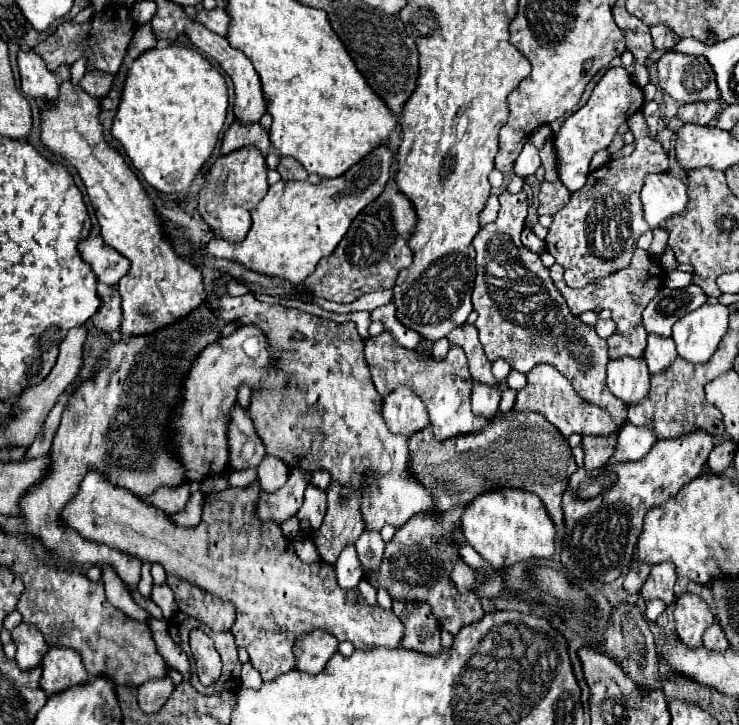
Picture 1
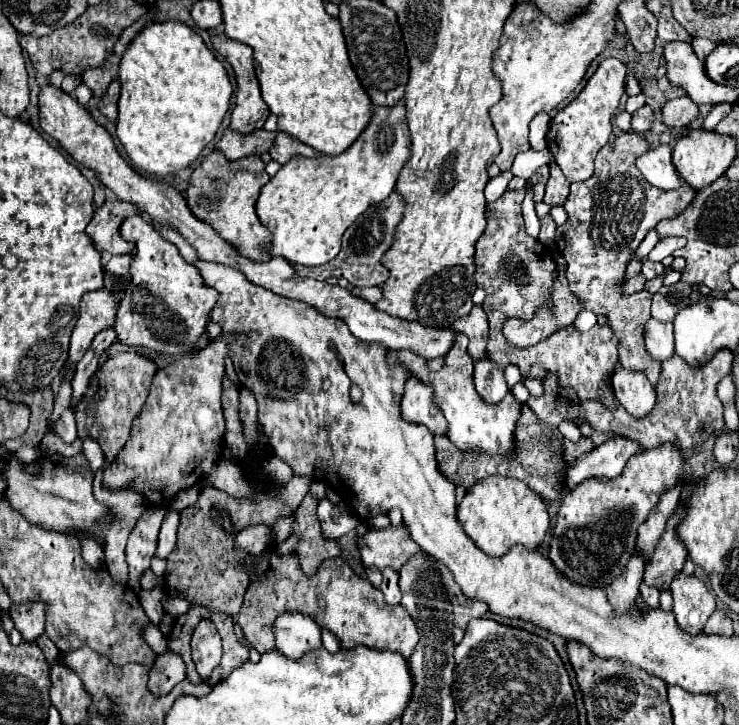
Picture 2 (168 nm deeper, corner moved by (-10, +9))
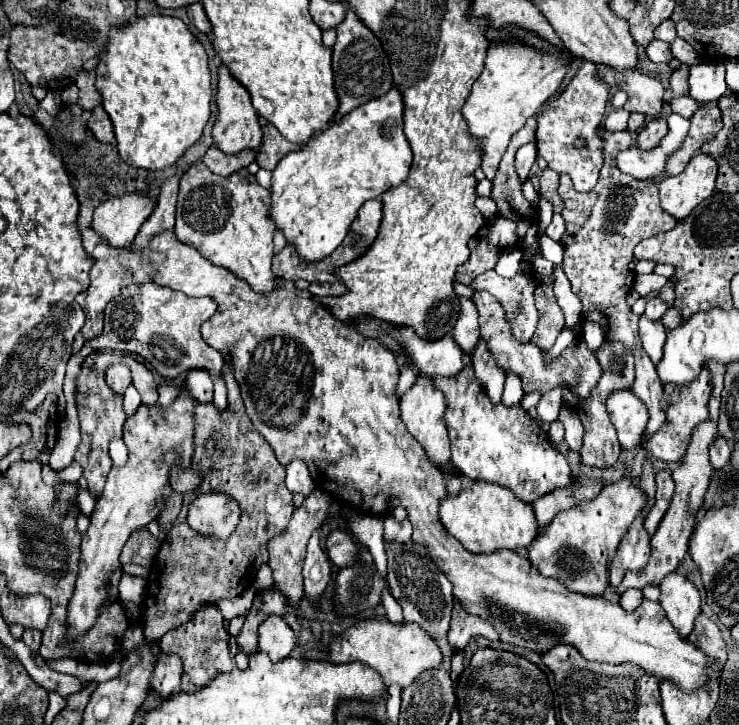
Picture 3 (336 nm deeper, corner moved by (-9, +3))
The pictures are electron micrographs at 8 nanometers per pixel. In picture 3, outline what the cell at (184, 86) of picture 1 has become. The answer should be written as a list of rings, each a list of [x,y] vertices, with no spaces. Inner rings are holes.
[[[146,15],[122,29],[110,31],[106,55],[96,67],[96,87],[102,93],[102,105],[112,119],[118,153],[130,167],[148,171],[174,165],[200,137],[212,115],[212,83],[208,55],[190,29],[176,17]]]

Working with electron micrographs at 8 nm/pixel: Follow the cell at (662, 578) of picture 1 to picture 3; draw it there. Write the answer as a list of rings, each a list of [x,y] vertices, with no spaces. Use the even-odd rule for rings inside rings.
[[[708,419],[706,423],[700,423],[694,429],[686,457],[682,459],[682,465],[678,469],[674,469],[674,473],[672,473],[672,477],[676,481],[676,493],[672,497],[672,503],[670,503],[660,527],[656,529],[656,533],[650,539],[650,547],[652,547],[650,561],[642,571],[628,573],[618,587],[618,593],[624,593],[628,587],[644,589],[646,585],[660,585],[662,579],[666,575],[674,573],[680,567],[680,563],[684,561],[684,555],[688,551],[688,539],[690,539],[692,529],[698,519],[698,511],[704,507],[704,495],[708,491],[708,483],[710,483],[710,475],[712,475],[708,449],[710,449],[710,443],[714,441],[716,435],[718,435],[718,431],[716,431],[716,423],[712,419]]]

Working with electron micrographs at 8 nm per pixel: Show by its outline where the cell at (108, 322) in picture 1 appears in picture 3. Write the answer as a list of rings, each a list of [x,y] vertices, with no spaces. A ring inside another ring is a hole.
[[[180,175],[168,179],[164,185],[162,185],[162,193],[158,197],[158,203],[156,203],[156,209],[154,213],[142,223],[136,239],[132,241],[132,249],[134,251],[140,251],[144,249],[146,245],[150,245],[150,239],[162,231],[174,231],[174,207],[176,207],[176,195],[178,195],[178,181],[180,181]]]

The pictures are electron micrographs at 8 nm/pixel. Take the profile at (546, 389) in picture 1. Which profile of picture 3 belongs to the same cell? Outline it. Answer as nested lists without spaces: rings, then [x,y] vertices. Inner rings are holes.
[[[704,367],[702,373],[690,385],[674,385],[674,383],[664,385],[664,395],[668,399],[666,421],[660,431],[656,431],[654,435],[650,435],[650,439],[640,443],[640,447],[646,449],[646,453],[650,457],[670,463],[670,461],[680,461],[686,455],[694,427],[698,427],[702,421],[708,421],[708,399],[712,393],[712,379],[710,377],[712,377],[710,371]]]

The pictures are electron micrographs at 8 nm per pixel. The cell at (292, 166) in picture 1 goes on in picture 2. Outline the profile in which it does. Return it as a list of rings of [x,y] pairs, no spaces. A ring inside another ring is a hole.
[[[279,131],[275,135],[275,141],[273,141],[273,147],[269,149],[269,155],[279,161],[281,165],[287,163],[293,155],[307,155],[307,157],[315,157],[315,149],[311,149],[309,145],[297,141],[295,137]]]

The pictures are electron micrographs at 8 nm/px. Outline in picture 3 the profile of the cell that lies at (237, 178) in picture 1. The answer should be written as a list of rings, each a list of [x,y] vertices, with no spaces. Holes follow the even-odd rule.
[[[202,161],[194,163],[180,179],[176,205],[176,237],[178,241],[198,249],[214,265],[226,267],[240,279],[248,281],[258,293],[276,287],[272,273],[272,237],[274,223],[268,215],[270,191],[260,187],[256,177],[246,169],[228,177],[212,173]]]

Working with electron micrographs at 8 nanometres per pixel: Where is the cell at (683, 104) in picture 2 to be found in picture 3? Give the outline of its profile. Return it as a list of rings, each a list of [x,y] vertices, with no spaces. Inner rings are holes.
[[[652,119],[650,123],[646,123],[646,127],[640,131],[638,135],[638,147],[640,149],[650,149],[650,147],[656,147],[662,137],[668,133],[668,123],[666,119]]]

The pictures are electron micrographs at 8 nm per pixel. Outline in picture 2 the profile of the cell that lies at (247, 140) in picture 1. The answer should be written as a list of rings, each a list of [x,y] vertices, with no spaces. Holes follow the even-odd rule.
[[[227,129],[223,133],[223,137],[217,141],[215,149],[221,151],[229,161],[235,161],[235,159],[241,159],[245,155],[263,155],[269,151],[269,147],[273,145],[275,141],[275,133],[269,133],[265,129],[259,129],[255,133],[249,133],[249,135],[241,135],[241,133],[235,133],[231,129]]]

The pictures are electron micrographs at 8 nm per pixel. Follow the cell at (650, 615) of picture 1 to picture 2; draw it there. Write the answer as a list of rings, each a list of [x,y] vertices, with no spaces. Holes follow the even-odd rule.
[[[641,583],[639,585],[639,597],[649,607],[657,607],[659,605],[659,589],[655,589],[655,587],[647,587],[645,583]]]

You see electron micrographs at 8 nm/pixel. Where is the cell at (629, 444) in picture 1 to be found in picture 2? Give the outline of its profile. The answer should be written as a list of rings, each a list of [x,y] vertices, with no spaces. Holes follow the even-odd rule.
[[[615,437],[605,441],[601,447],[579,455],[577,461],[567,469],[565,489],[575,489],[585,479],[613,479],[619,477],[629,457],[639,453],[639,445],[627,437]]]

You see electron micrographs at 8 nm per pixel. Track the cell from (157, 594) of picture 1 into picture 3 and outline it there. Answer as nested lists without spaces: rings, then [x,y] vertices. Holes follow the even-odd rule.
[[[122,575],[118,589],[120,589],[120,599],[124,603],[140,605],[146,597],[146,579],[132,577],[132,575]]]

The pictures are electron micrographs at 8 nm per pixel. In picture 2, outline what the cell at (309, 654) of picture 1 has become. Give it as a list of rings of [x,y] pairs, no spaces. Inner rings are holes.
[[[281,613],[275,621],[275,647],[291,659],[321,647],[321,627],[303,613]]]

